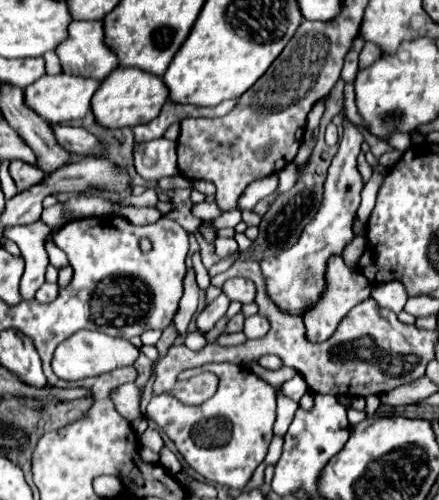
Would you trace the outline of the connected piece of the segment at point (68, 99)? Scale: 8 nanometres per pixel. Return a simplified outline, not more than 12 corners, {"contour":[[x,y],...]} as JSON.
{"contour":[[58,73],[24,89],[48,123],[82,119],[98,79]]}

